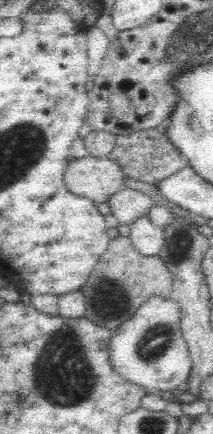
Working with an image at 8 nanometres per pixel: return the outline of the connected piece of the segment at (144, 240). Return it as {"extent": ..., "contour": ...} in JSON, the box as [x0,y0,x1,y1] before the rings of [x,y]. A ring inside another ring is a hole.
{"extent":[129,217,165,256],"contour":[[[141,217],[130,224],[129,237],[137,252],[143,256],[158,255],[165,244],[162,228],[151,224],[147,217]]]}

